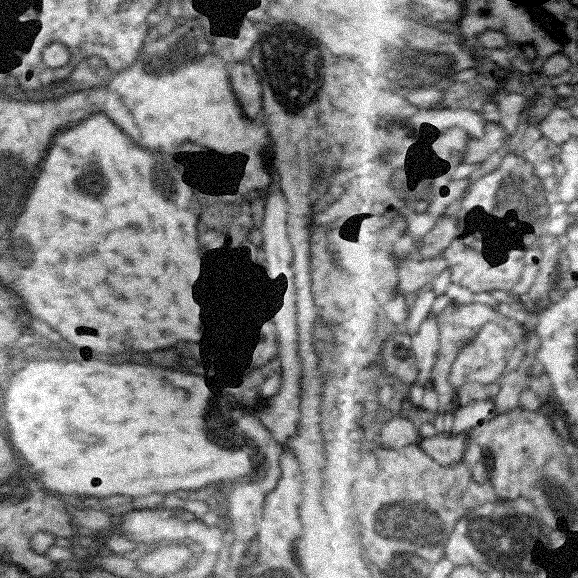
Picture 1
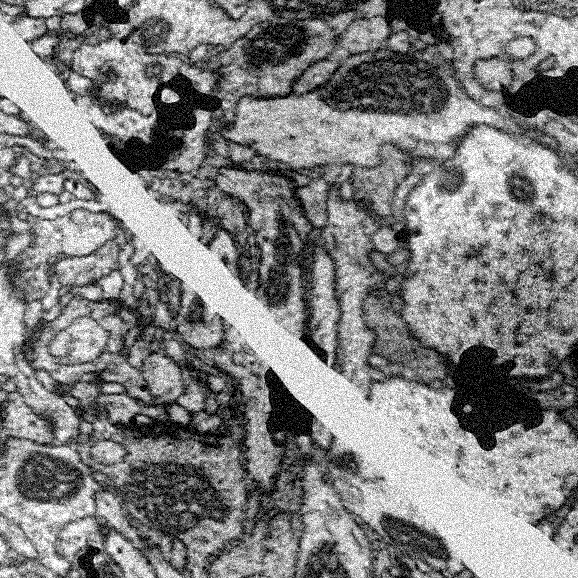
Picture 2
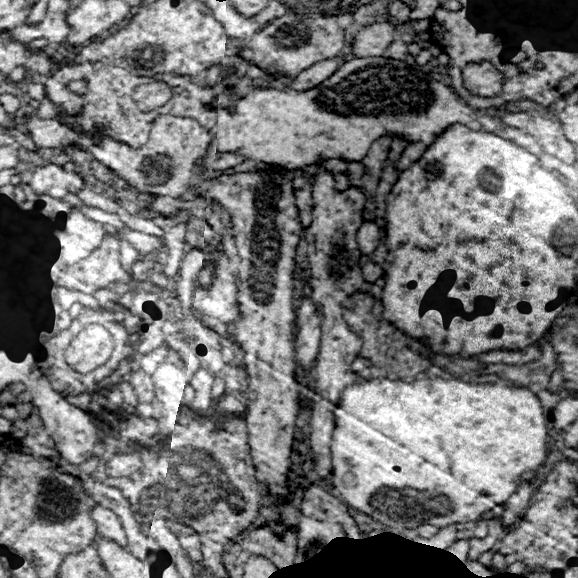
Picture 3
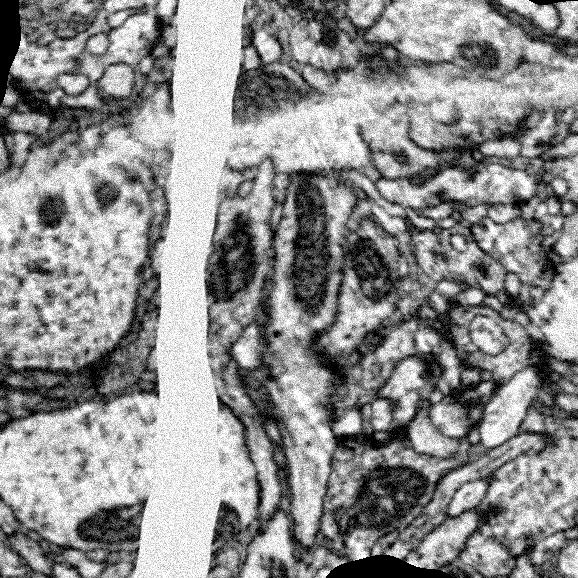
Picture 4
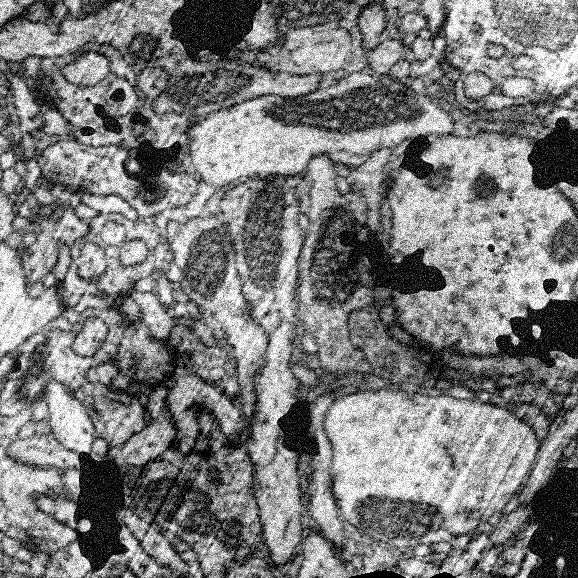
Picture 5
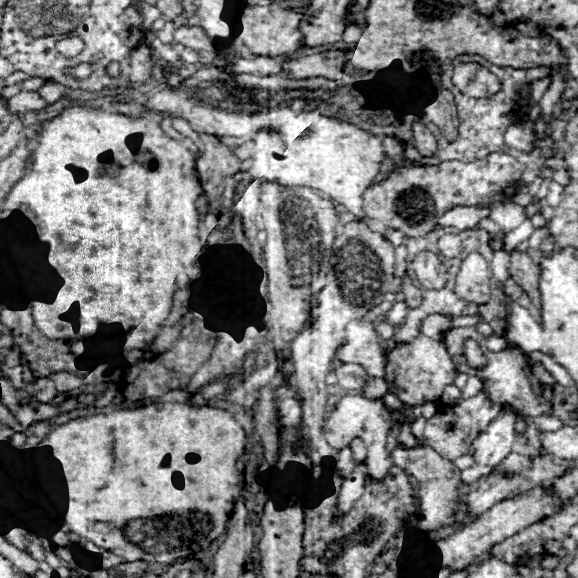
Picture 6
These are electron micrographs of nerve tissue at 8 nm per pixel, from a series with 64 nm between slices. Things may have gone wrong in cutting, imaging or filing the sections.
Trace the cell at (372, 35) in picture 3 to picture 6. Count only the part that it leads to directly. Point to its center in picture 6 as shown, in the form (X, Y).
(195, 38)

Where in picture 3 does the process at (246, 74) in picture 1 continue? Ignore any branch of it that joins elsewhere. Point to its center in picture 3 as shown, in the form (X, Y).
(312, 77)

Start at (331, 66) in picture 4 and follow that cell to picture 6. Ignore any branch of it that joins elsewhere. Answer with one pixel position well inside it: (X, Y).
(268, 32)

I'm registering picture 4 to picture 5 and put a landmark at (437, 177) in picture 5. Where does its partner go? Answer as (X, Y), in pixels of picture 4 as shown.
(102, 190)

